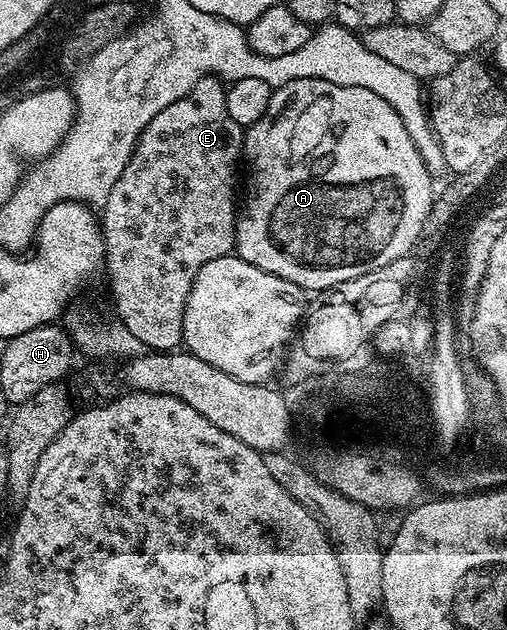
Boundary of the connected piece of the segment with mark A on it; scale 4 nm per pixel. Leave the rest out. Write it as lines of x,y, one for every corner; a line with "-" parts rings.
319,78
292,80
283,86
273,87
268,100
268,112
256,120
256,124
245,127
242,157
245,173
246,170
250,173
250,179
246,182
246,199
243,202
241,199
238,210
234,250
238,257
248,260
248,264
256,264
256,268
264,268
264,272
272,272
272,276
280,276
301,286
306,292
325,292
341,287
344,280
376,272
376,268
384,268
398,258
407,257
411,253
410,249
419,245
422,229
430,218
430,209
436,197
435,179
431,178
416,144
412,144
412,136
408,128
404,128
404,120
400,120
392,104
385,102
384,96
376,96
376,92
368,92
368,88
348,88
344,84
331,84
329,80

